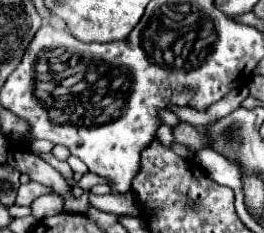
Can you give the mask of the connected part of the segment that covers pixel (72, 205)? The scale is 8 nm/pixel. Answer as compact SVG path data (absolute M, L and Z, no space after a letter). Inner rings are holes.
M88 192L84 194L84 196L80 196L80 198L76 198L76 200L66 200L66 204L64 204L64 210L66 212L84 212L86 210L86 206L90 206L88 204Z

